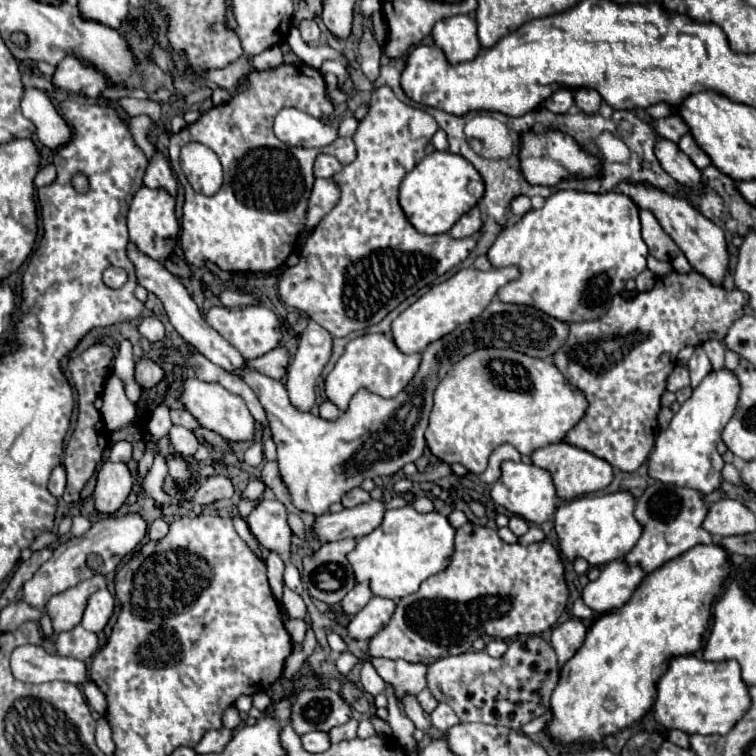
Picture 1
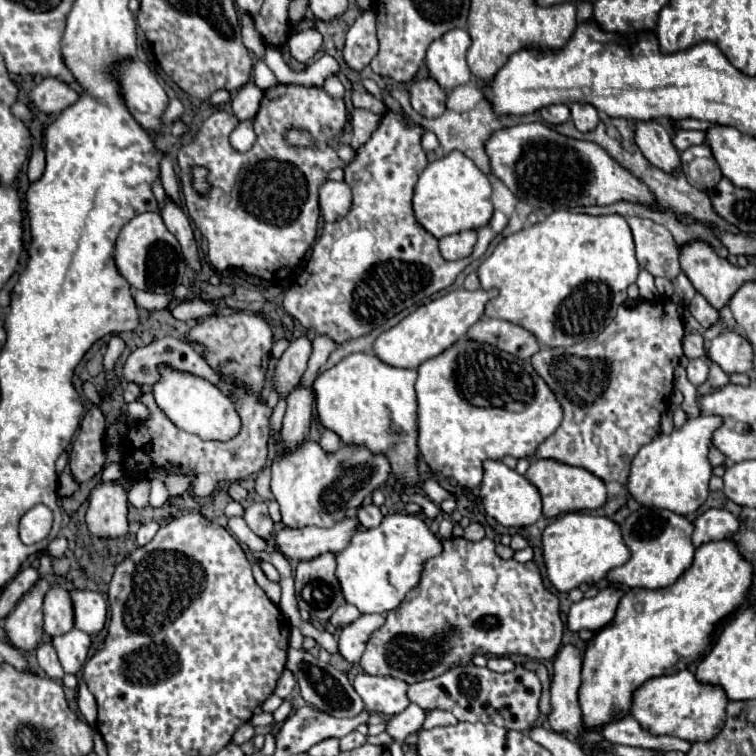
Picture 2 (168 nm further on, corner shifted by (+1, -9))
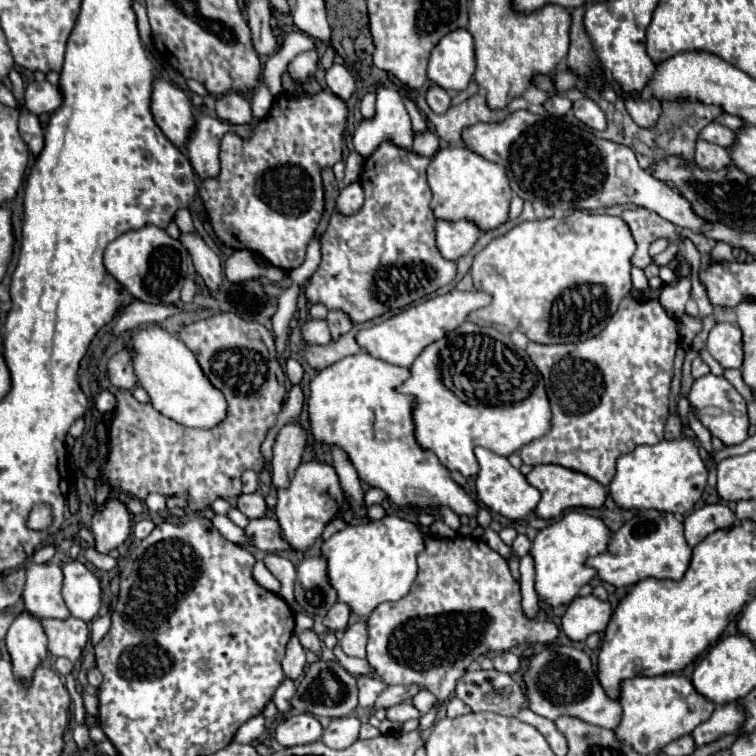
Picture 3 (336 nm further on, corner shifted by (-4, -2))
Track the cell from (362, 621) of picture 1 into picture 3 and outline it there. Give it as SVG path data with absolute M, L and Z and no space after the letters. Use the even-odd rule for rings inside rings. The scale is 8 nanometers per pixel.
M354 622L346 628L340 646L348 656L366 658L366 640L368 640L368 626L366 622Z

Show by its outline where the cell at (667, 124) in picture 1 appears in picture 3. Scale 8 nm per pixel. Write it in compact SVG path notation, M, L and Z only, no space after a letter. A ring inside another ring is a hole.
M712 122L712 124L708 124L706 128L702 128L702 130L700 130L698 138L700 138L700 140L706 140L706 142L712 142L712 144L718 144L718 146L728 148L728 146L732 144L732 140L734 140L734 132L732 132L730 128L724 128L722 124Z

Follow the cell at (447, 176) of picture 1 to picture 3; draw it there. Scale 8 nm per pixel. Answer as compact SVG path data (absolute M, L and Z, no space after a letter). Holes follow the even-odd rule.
M450 146L438 150L428 164L428 184L432 188L430 208L436 220L456 222L464 218L474 222L480 230L494 230L508 218L512 190L508 186L508 178L504 176L504 168L484 160L466 146Z

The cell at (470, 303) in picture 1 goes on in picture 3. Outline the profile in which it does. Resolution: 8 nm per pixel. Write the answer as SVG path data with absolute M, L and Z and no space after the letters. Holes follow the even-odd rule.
M452 290L448 294L440 294L440 296L428 298L422 304L410 306L408 310L404 310L404 312L388 318L382 324L376 324L376 326L370 326L370 328L362 328L358 332L356 340L374 358L380 358L380 360L396 364L396 366L410 368L412 362L416 360L416 356L428 344L440 340L446 332L456 330L460 324L464 324L468 320L470 312L482 308L482 306L488 306L490 302L492 302L492 296L486 294L486 292L480 292L480 290L472 290L472 292Z

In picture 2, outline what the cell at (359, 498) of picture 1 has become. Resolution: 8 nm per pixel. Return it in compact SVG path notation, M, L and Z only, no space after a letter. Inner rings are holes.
M365 505L365 507L359 507L359 513L357 513L357 519L359 523L365 527L365 529L371 529L371 527L377 527L383 519L379 507L375 505Z

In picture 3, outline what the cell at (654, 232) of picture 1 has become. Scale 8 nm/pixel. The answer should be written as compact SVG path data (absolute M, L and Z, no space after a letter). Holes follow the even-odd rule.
M634 208L634 210L624 210L622 212L622 220L630 226L632 236L636 240L636 254L632 256L632 264L638 268L644 268L648 264L652 264L654 260L648 254L648 248L654 240L658 238L668 238L670 244L676 244L680 250L678 254L670 260L668 268L670 270L678 270L680 262L684 260L684 250L682 250L682 240L678 236L678 230L672 222L660 218L656 212L650 212L646 208Z

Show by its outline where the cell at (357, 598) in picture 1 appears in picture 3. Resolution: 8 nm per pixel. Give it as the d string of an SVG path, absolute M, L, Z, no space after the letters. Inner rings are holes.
M336 602L330 612L326 614L324 618L324 624L330 628L330 630L344 630L348 626L348 620L350 620L350 606L344 604L344 602Z

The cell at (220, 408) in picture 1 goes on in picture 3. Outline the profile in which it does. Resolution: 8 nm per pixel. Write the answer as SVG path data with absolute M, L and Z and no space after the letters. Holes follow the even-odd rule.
M148 326L132 334L130 348L136 352L134 372L138 382L144 386L152 406L160 414L190 428L214 428L226 418L228 404L224 394L208 380L196 356L184 346L182 340L168 334L160 326Z

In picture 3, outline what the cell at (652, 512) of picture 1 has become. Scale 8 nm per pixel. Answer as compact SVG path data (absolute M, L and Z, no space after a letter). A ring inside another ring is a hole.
M638 510L632 520L624 522L624 526L614 532L608 552L590 556L588 566L596 568L598 576L604 582L620 588L634 586L636 582L646 578L680 580L690 564L690 556L692 548L684 538L684 524L676 520L674 514L660 510Z

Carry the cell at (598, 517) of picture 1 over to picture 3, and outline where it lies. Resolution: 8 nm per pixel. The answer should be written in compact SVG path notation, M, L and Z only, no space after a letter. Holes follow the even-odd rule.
M576 510L566 512L560 520L542 528L536 534L530 550L536 566L536 592L542 602L552 606L570 604L578 596L578 590L596 576L596 570L586 564L586 558L608 552L610 538L612 532L604 520Z

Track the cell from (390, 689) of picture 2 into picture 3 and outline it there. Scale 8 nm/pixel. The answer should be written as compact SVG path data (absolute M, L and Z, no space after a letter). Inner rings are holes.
M358 676L358 690L360 690L360 706L362 708L372 708L376 698L388 688L386 682L382 682L380 678L374 676Z

